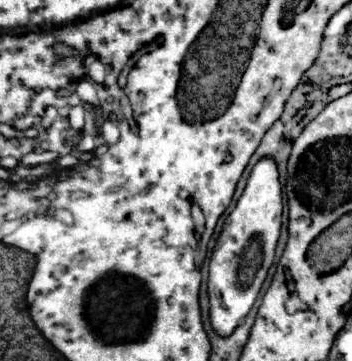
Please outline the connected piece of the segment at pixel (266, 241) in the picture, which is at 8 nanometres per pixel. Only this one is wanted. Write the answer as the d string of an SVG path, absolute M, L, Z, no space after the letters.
M263 156L253 166L247 186L237 200L235 210L227 216L223 232L211 254L207 290L211 300L211 324L219 336L229 336L251 310L275 258L281 214L283 198L279 186L279 168L273 156Z

